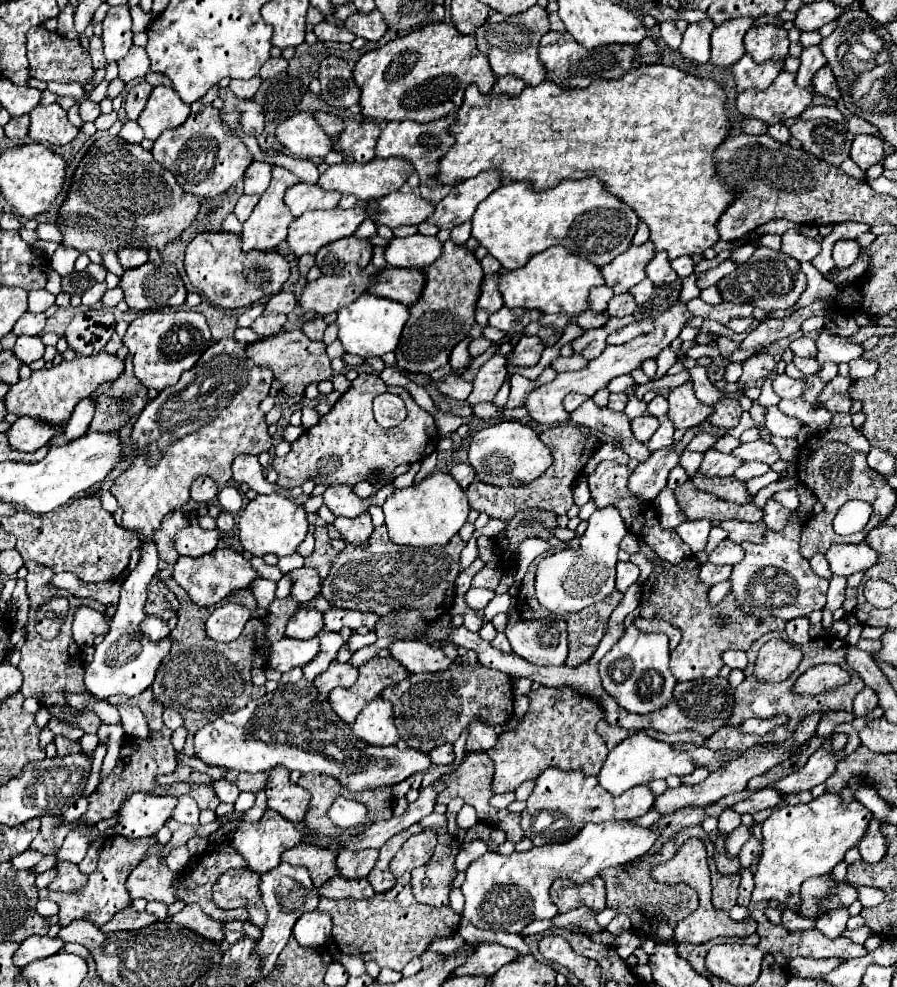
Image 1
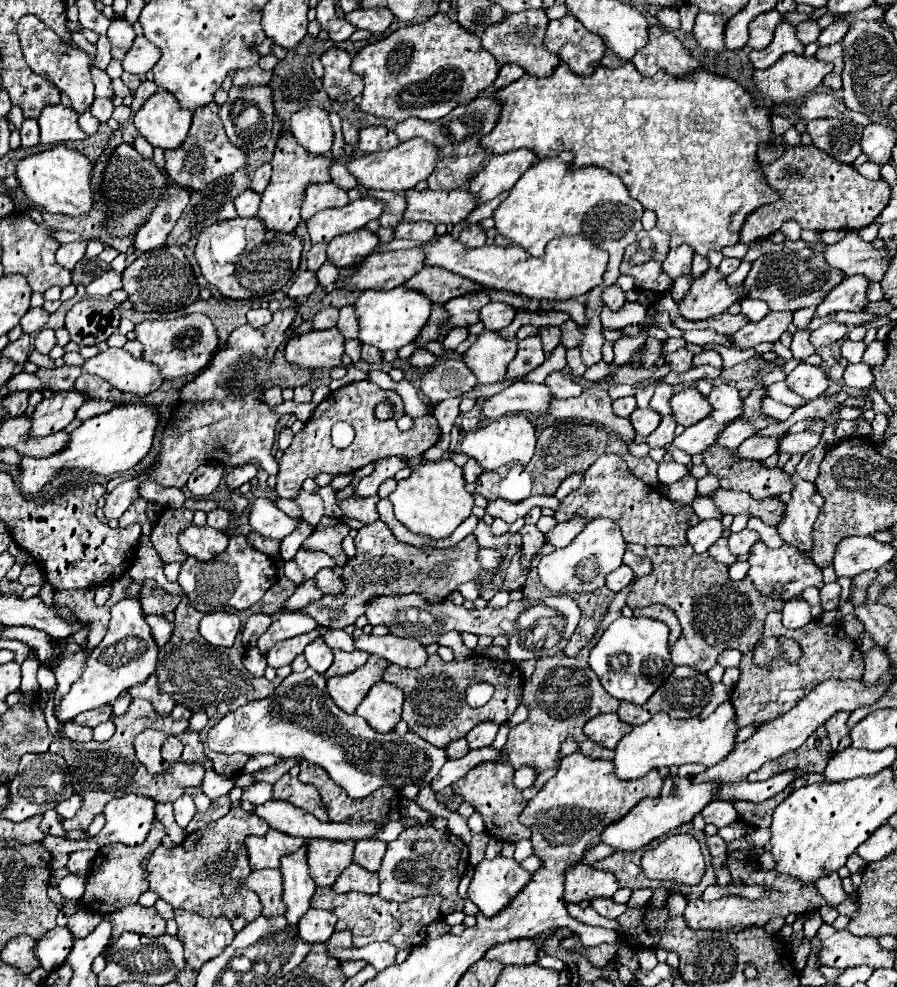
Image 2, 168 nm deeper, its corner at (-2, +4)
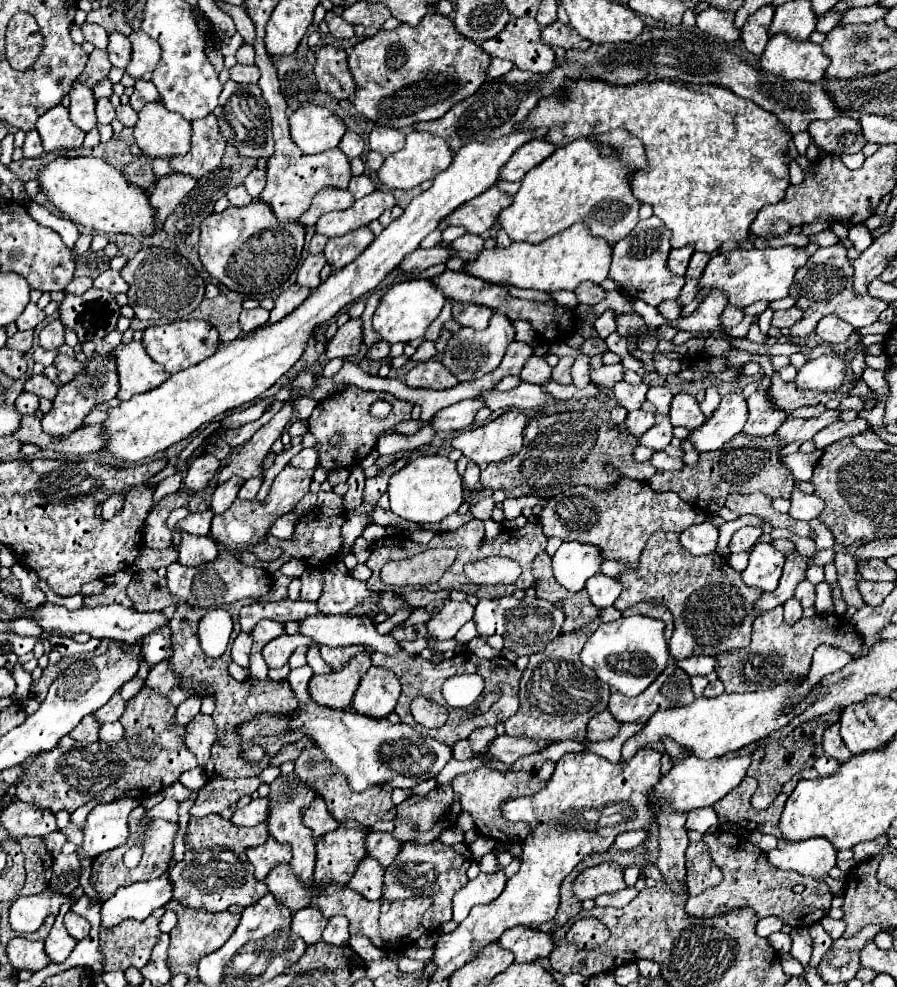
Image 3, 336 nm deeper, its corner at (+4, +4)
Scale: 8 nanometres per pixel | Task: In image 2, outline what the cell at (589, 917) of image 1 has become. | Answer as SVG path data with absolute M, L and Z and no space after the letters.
M594 898L592 900L592 908L600 914L600 916L606 916L606 918L618 918L628 906L626 904L616 904L612 898Z

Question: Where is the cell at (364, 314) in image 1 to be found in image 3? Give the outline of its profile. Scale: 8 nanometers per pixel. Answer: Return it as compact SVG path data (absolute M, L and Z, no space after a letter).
M420 278L406 280L406 282L400 282L400 284L394 284L380 298L380 304L378 304L378 308L372 316L372 328L388 344L396 344L396 342L406 344L414 338L424 336L428 326L438 318L444 304L446 304L444 294L430 280L420 280Z

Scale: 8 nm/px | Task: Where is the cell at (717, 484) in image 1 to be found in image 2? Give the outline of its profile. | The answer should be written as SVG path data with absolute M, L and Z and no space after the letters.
M712 446L702 454L702 458L704 458L704 464L708 466L710 474L720 478L720 486L724 490L742 490L742 492L748 492L752 498L760 500L760 498L792 492L792 488L794 488L792 476L786 474L782 468L766 468L758 460L756 462L754 460L732 460L732 450L728 450L728 448Z

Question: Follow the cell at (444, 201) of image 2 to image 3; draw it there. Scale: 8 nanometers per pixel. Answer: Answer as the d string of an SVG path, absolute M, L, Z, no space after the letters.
M492 186L482 196L476 196L474 200L468 200L460 208L456 208L442 222L450 226L462 226L470 234L482 234L492 228L492 224L498 218L498 212L510 204L512 204L512 196Z

